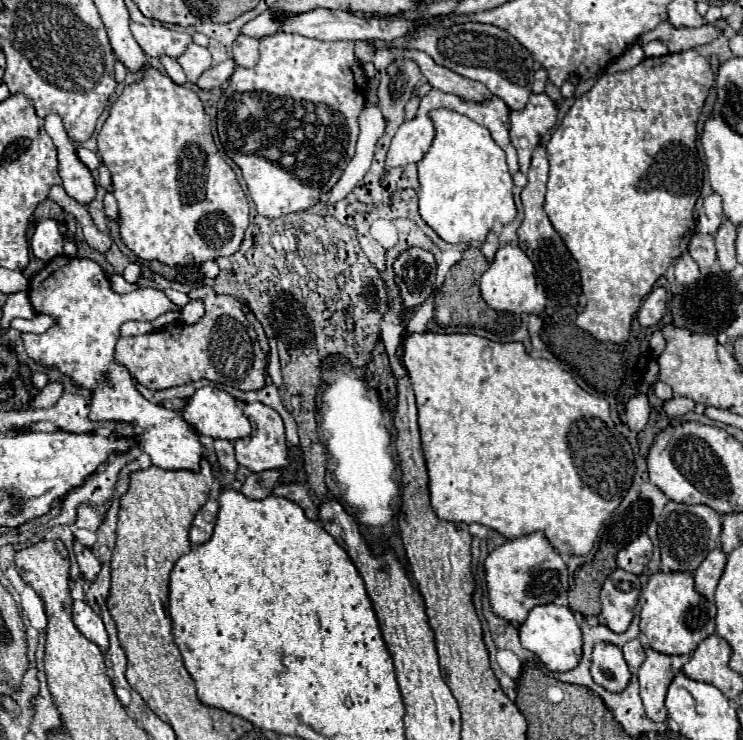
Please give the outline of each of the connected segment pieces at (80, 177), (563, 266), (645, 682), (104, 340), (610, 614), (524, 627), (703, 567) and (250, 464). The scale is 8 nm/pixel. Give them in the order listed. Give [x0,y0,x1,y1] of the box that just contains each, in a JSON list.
[[44,114,96,206],[518,146,582,306],[638,648,692,722],[22,256,204,470],[600,568,642,632],[520,604,582,672],[694,546,726,600],[234,402,290,472]]

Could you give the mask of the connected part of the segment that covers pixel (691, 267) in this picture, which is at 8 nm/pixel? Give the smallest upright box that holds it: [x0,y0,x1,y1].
[674,252,700,286]

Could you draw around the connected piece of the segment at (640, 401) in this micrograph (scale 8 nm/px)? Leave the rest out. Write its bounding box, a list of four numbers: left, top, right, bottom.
[626,394,650,430]

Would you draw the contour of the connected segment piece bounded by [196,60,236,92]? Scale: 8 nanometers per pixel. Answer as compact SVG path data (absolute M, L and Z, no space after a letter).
M226 60L218 66L212 66L212 68L204 70L204 74L198 78L196 86L206 90L206 92L212 90L212 88L220 88L228 80L228 76L234 72L234 68L236 68L236 64L232 60Z

